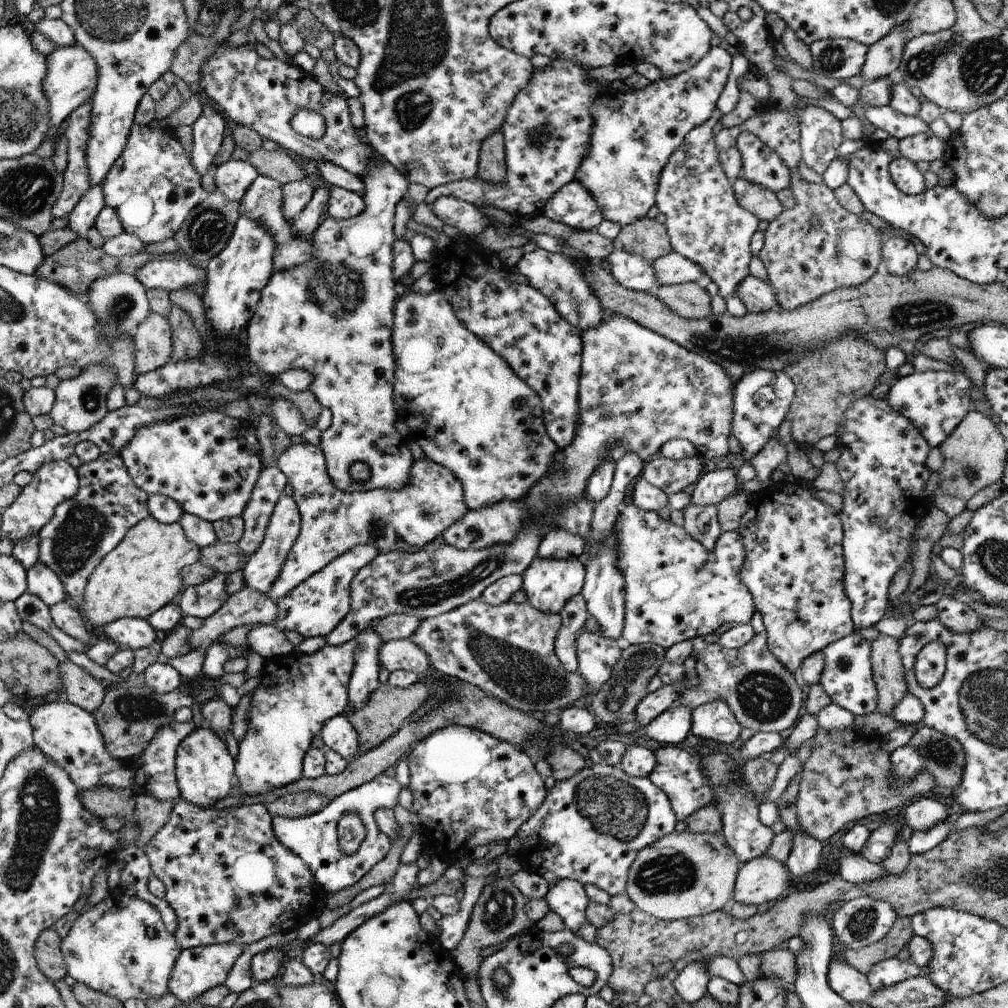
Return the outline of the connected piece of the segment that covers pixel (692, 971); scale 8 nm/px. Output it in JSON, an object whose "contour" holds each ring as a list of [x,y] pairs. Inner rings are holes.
{"contour":[[[696,960],[688,964],[674,980],[674,988],[678,995],[687,1003],[701,1000],[707,994],[707,987],[711,980],[706,969],[705,960]]]}

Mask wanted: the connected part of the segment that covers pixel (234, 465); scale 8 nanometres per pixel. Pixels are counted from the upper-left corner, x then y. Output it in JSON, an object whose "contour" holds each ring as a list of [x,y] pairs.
{"contour":[[[205,411],[198,415],[187,413],[178,419],[161,421],[148,427],[141,427],[120,456],[129,474],[138,487],[148,495],[162,494],[175,499],[189,513],[214,523],[224,518],[242,517],[263,470],[261,445],[258,444],[254,426],[248,420],[230,418],[218,411]]]}

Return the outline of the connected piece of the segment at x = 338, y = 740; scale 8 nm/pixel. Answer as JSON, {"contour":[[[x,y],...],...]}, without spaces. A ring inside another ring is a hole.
{"contour":[[[346,713],[328,720],[320,734],[325,747],[340,754],[342,758],[352,761],[360,756],[360,738]]]}

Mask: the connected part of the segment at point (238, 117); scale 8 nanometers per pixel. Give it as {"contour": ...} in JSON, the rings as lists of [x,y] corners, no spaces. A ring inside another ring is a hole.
{"contour":[[[227,40],[203,65],[200,84],[230,121],[254,130],[263,140],[274,141],[298,160],[327,161],[360,179],[367,176],[371,162],[379,162],[378,153],[355,131],[346,99],[330,93],[311,73],[290,62],[282,62],[276,57],[265,60],[255,50],[249,50],[247,44],[238,48],[226,44]],[[299,106],[314,110],[324,118],[326,133],[320,140],[302,137],[291,128],[291,117]]]}

